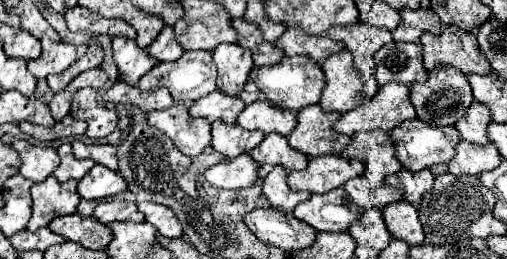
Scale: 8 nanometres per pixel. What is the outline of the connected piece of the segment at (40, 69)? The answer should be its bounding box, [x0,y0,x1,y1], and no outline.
[28,39,86,79]

